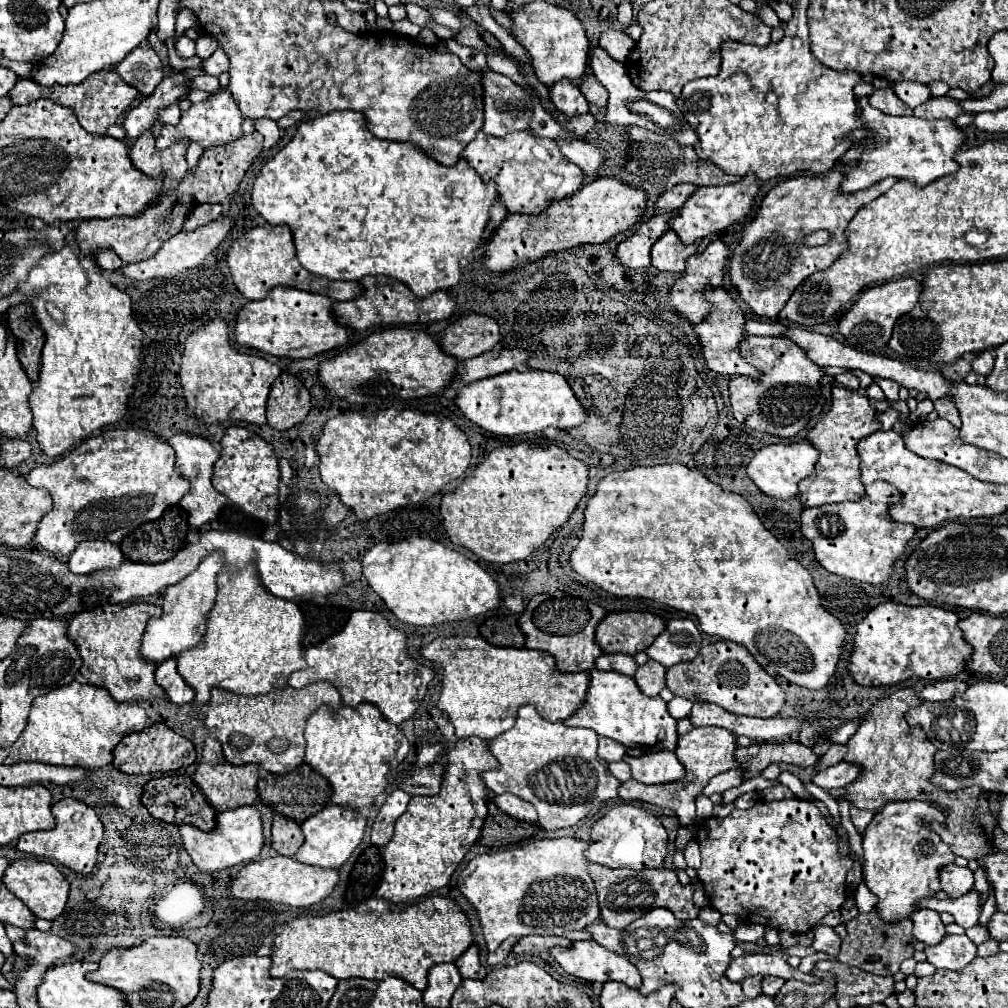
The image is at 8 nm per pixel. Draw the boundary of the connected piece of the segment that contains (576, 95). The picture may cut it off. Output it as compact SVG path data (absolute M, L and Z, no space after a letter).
M559 80L555 86L551 86L549 98L555 104L555 108L565 116L579 116L589 112L589 104L585 96L571 80Z

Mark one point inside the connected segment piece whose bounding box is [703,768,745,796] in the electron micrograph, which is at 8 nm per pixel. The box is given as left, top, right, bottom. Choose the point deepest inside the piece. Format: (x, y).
(730, 778)

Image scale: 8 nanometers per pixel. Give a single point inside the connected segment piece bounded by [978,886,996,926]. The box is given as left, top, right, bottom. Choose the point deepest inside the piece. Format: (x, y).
(989, 908)

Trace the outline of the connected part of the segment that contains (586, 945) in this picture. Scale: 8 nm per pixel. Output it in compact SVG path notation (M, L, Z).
M593 940L573 942L569 948L553 948L551 958L567 974L589 982L605 984L609 980L617 980L627 984L629 988L641 986L637 968L625 956L609 952Z

